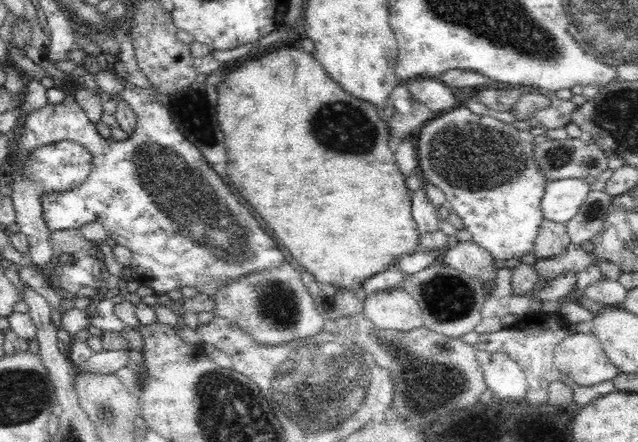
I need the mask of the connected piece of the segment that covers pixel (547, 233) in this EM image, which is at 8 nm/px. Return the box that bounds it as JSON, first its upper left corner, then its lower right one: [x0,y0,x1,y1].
[533,220,570,260]

